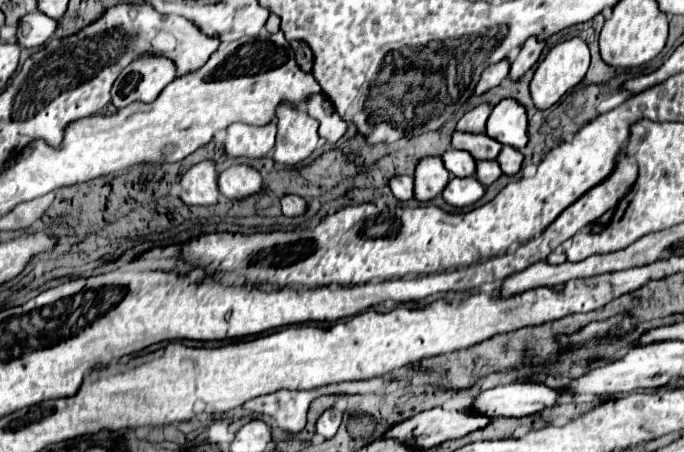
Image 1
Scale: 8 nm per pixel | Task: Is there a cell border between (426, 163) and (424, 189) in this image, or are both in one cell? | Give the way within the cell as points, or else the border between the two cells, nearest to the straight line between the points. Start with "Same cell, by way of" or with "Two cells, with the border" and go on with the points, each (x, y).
Same cell, by way of (419, 176)

